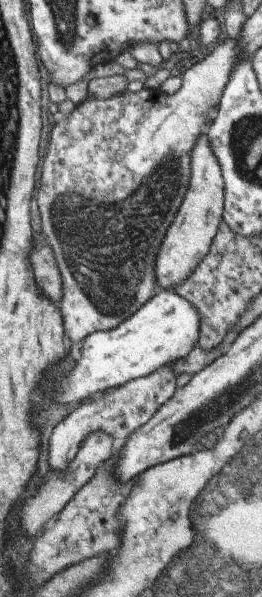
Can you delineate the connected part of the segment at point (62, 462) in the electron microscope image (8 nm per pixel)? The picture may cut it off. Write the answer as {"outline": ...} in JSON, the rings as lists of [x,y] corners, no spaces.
{"outline":[[[170,365],[158,368],[150,376],[135,378],[124,384],[113,387],[102,393],[98,400],[92,400],[80,404],[72,410],[61,422],[54,426],[48,443],[48,468],[54,474],[64,474],[70,466],[72,458],[78,452],[79,443],[90,434],[90,432],[104,432],[112,436],[113,448],[123,444],[127,436],[139,426],[142,426],[150,417],[164,404],[176,390],[175,376],[170,370]]]}

